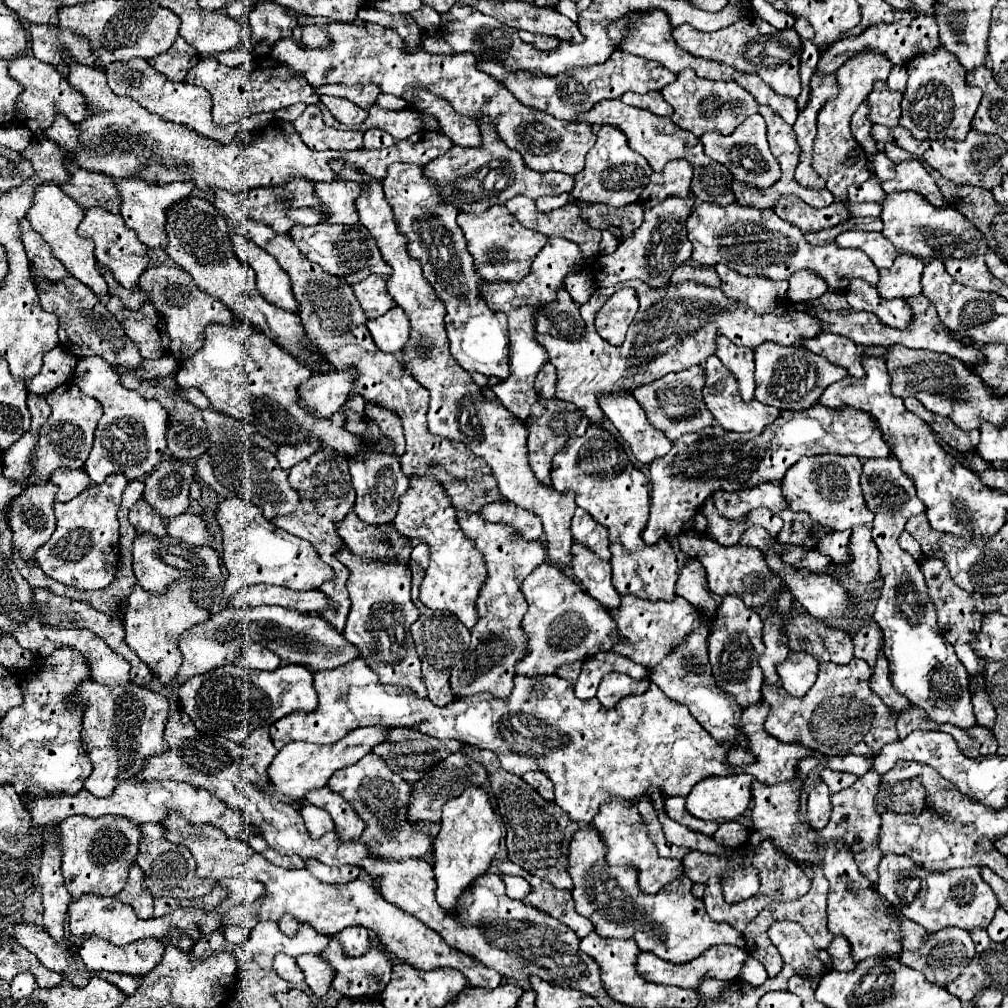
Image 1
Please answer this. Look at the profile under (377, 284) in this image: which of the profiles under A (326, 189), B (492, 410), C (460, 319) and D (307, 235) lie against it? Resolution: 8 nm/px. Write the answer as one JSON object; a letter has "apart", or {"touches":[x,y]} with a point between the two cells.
{"A":"apart","B":{"touches":[390,293]},"C":"apart","D":{"touches":[369,276]}}

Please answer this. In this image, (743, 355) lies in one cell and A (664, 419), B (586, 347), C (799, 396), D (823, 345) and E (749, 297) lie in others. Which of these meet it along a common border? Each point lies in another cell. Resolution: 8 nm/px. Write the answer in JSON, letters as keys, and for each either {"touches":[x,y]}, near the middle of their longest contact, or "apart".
{"A":"apart","B":{"touches":[731,341]},"C":{"touches":[754,373]},"D":"apart","E":"apart"}

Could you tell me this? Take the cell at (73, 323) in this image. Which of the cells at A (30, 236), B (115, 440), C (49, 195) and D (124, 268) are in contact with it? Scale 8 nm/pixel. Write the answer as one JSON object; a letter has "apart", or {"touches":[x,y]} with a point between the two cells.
{"A":{"touches":[51,282]},"B":{"touches":[98,356]},"C":{"touches":[86,286]},"D":"apart"}

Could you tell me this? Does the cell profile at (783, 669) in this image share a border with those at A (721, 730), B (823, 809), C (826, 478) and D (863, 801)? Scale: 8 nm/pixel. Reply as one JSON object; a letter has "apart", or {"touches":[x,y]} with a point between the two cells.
{"A":"apart","B":"apart","C":"apart","D":"apart"}

